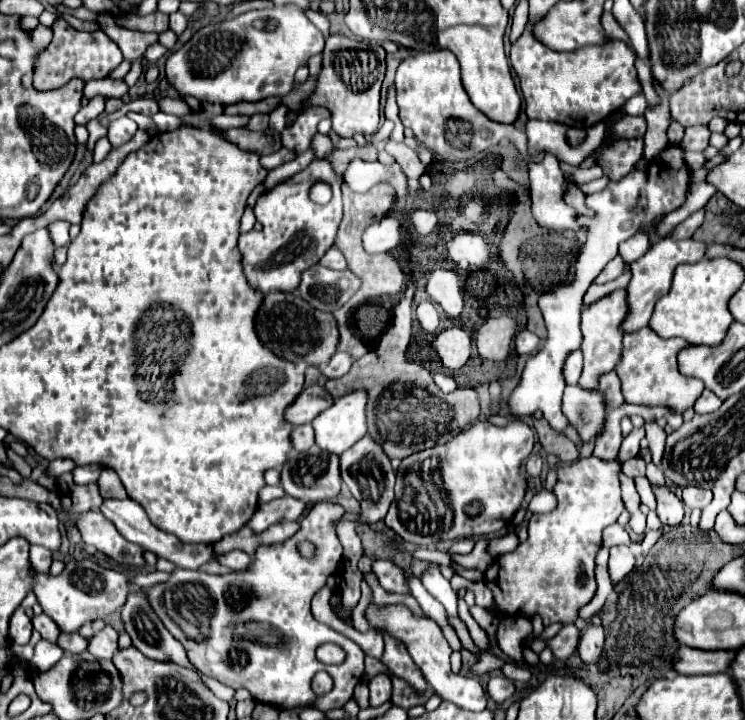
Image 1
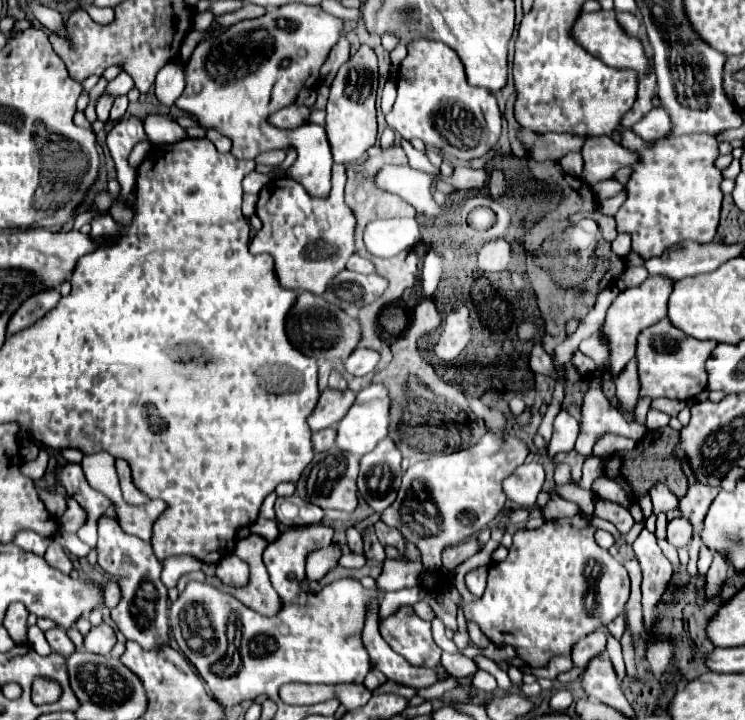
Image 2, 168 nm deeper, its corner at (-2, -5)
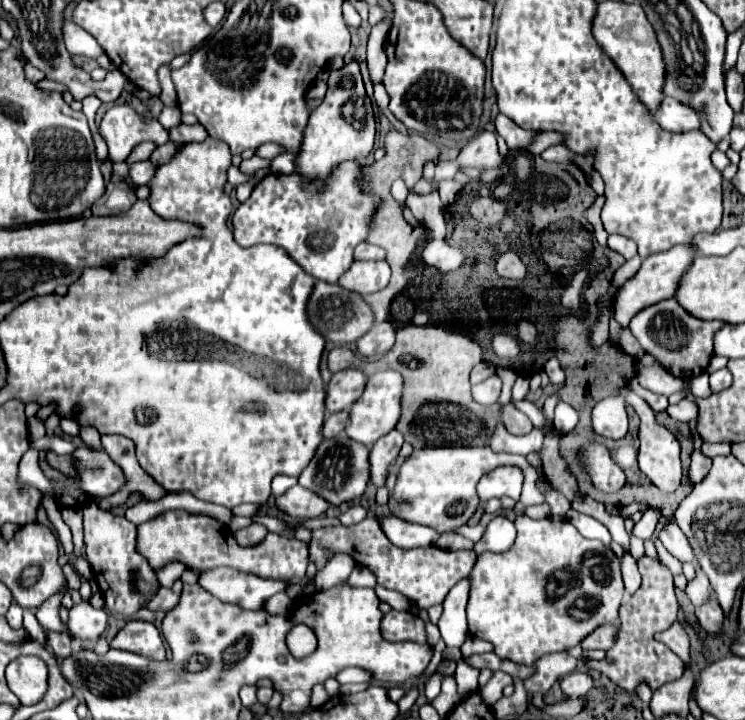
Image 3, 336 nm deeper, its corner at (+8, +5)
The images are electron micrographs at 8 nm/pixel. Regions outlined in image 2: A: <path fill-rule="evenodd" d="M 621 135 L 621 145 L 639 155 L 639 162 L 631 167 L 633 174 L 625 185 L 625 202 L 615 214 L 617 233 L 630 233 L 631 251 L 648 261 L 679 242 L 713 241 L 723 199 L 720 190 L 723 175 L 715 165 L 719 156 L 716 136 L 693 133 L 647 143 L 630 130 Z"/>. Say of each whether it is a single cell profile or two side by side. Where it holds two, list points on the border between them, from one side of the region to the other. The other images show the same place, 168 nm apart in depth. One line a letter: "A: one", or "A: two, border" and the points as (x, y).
A: one

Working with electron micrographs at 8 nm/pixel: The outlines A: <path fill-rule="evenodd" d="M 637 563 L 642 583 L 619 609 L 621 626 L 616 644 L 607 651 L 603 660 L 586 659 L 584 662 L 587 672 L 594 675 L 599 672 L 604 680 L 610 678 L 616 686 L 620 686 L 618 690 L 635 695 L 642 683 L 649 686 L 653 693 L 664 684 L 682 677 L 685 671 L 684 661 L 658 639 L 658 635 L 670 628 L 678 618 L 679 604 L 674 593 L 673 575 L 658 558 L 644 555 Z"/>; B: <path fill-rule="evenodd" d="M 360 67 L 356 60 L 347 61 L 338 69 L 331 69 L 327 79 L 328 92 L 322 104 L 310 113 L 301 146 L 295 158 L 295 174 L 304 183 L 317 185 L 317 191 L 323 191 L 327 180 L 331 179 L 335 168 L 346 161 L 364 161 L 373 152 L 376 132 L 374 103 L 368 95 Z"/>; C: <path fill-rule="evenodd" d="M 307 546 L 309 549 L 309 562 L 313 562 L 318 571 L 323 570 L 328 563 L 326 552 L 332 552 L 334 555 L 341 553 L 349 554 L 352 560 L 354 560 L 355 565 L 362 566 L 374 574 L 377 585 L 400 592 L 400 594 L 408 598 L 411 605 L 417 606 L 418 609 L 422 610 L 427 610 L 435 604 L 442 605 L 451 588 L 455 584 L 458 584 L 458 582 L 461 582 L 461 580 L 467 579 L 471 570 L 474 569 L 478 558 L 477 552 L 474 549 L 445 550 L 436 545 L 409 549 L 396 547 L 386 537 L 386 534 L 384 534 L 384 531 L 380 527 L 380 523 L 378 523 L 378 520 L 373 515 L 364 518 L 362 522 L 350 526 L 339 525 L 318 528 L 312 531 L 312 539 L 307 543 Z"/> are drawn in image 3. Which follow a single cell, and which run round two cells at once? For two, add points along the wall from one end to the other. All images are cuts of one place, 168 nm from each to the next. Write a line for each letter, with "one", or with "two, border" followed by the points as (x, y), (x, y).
A: one
B: one
C: one

